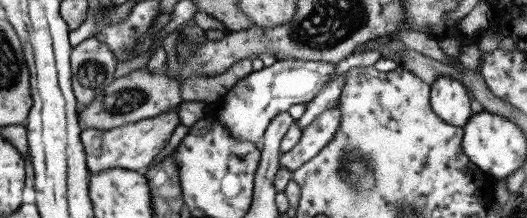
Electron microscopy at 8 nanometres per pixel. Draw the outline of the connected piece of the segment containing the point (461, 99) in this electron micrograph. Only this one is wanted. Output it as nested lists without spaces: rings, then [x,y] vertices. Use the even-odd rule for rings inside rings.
[[[450,77],[430,85],[430,105],[441,120],[463,128],[474,114],[471,96],[465,86]]]

